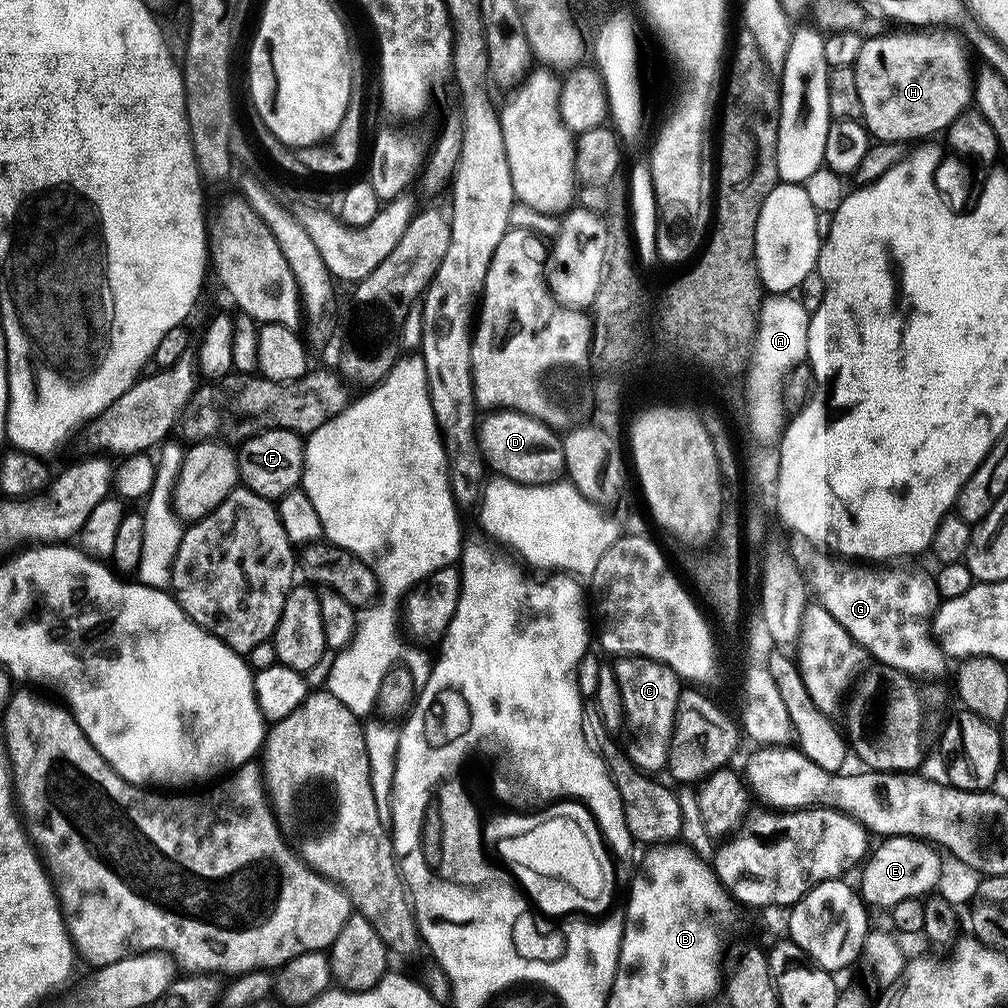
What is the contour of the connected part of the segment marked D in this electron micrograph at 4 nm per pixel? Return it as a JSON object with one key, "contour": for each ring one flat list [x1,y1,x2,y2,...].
{"contour":[[496,410,479,421,478,439,484,463,497,468,499,475,515,484,551,486,565,475,564,446,561,437,540,420,524,412]]}

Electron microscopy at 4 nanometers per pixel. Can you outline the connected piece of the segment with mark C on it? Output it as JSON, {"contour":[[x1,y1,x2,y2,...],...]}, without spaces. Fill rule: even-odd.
{"contour":[[623,656,615,661,616,681,622,694,624,728,629,740,626,751,632,763,645,774,660,774,666,768,668,739,672,734,682,681,674,670,646,656]]}

